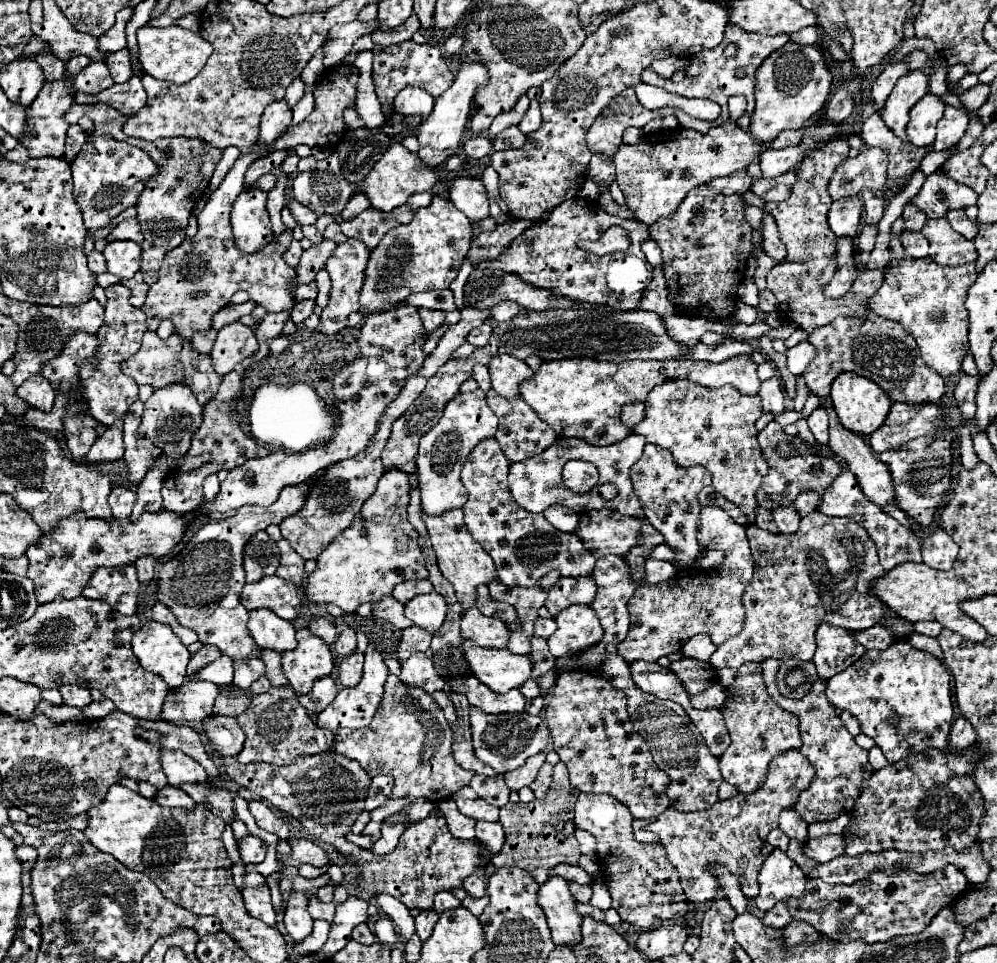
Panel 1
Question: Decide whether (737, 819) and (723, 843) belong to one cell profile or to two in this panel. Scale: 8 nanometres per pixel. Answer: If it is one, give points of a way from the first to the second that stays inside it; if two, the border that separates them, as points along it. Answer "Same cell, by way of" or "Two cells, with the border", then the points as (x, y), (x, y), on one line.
Same cell, by way of (722, 839)

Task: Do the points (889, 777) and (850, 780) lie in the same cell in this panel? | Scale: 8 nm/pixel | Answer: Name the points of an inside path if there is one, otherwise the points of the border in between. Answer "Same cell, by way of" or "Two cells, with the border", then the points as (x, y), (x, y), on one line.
Two cells, with the border (850, 814), (852, 808), (854, 808), (856, 796), (859, 796), (863, 781), (869, 779), (874, 771)

